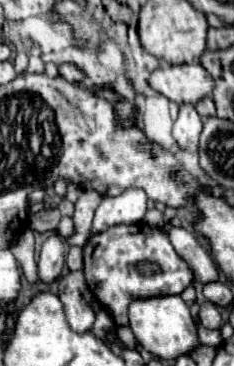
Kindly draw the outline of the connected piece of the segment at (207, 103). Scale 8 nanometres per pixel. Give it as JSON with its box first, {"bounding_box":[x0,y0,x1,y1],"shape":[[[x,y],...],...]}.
{"bounding_box":[195,99,215,119],"shape":[[[201,99],[197,105],[195,105],[195,109],[199,111],[199,115],[203,117],[203,119],[207,119],[207,117],[213,117],[215,115],[215,103],[213,103],[213,99]]]}

